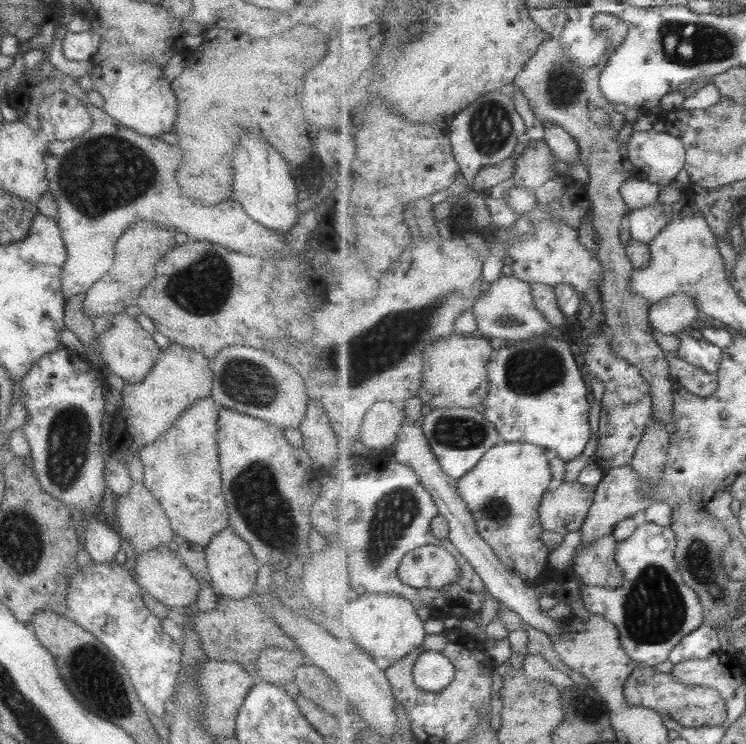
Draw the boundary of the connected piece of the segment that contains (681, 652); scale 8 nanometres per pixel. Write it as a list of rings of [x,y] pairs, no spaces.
[[[701,626],[672,648],[669,660],[674,664],[687,660],[707,660],[718,651],[721,651],[718,632],[711,626]]]

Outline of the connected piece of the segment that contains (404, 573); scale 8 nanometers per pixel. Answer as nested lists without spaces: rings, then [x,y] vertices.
[[[428,545],[409,552],[398,574],[412,588],[443,590],[460,578],[460,565],[441,545]]]

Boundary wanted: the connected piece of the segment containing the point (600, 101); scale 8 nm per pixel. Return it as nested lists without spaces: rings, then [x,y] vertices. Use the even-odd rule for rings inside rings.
[[[558,4],[553,8],[530,8],[529,17],[539,29],[547,32],[549,38],[540,44],[535,56],[527,62],[525,69],[517,76],[513,85],[521,88],[528,100],[529,108],[538,120],[546,126],[557,123],[573,136],[578,148],[581,149],[580,162],[589,174],[587,197],[592,203],[592,225],[600,237],[596,252],[603,262],[606,274],[603,275],[602,308],[607,316],[607,327],[611,335],[611,343],[616,350],[616,356],[629,361],[642,372],[643,380],[651,384],[651,396],[654,400],[653,421],[665,423],[671,438],[677,433],[674,418],[674,392],[670,376],[670,364],[658,340],[651,333],[650,304],[645,296],[639,296],[631,288],[631,273],[635,271],[634,264],[627,254],[626,246],[621,242],[621,229],[626,228],[626,219],[630,214],[629,206],[625,203],[621,187],[631,179],[635,168],[628,159],[627,144],[619,140],[619,130],[625,126],[624,113],[615,110],[616,105],[610,102],[602,92],[600,77],[607,68],[610,52],[607,52],[593,69],[581,67],[563,52],[563,31],[567,29],[566,8]],[[601,108],[611,115],[609,129],[599,129],[589,116],[590,110]]]

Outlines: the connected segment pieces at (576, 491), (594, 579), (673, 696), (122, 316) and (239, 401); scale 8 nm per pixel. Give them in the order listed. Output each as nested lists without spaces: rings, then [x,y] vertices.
[[[577,480],[554,485],[546,492],[539,508],[543,528],[557,532],[562,537],[582,528],[585,520],[587,520],[587,514],[595,502],[596,492],[597,486],[587,486]]]
[[[613,533],[585,548],[576,547],[572,567],[579,580],[588,588],[620,589],[625,572],[616,560],[617,549],[618,542]]]
[[[639,665],[634,674],[627,679],[624,694],[631,706],[643,705],[663,716],[669,715],[675,721],[691,728],[719,726],[728,719],[727,701],[715,688],[685,685],[678,682],[677,677],[671,675],[671,672],[657,672],[655,668],[645,665]]]
[[[125,312],[113,315],[111,326],[96,335],[95,343],[99,349],[98,355],[108,371],[119,376],[125,383],[131,384],[141,382],[145,378],[161,350],[151,339],[151,333],[140,327],[138,319],[127,316]]]
[[[245,346],[225,347],[209,361],[212,370],[210,397],[220,407],[264,420],[282,430],[298,428],[305,416],[309,398],[305,384],[301,382],[301,376],[297,376],[299,372],[293,366],[263,349]]]

